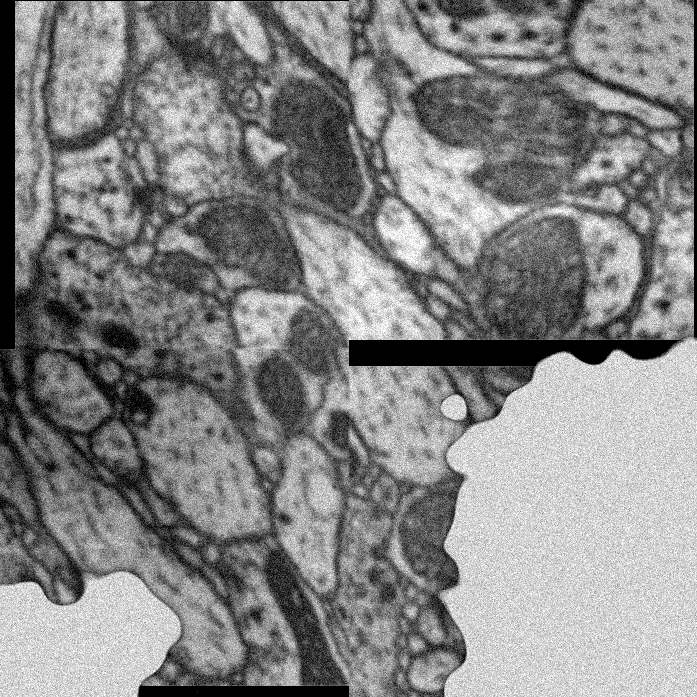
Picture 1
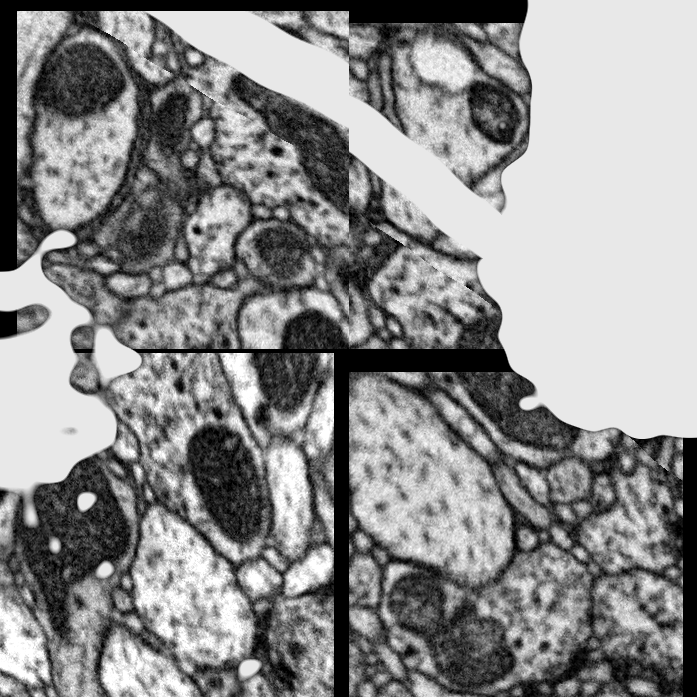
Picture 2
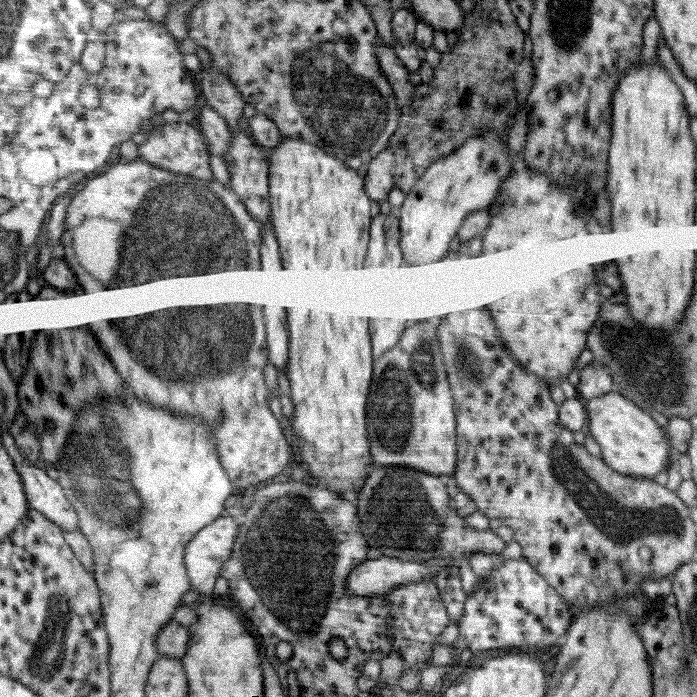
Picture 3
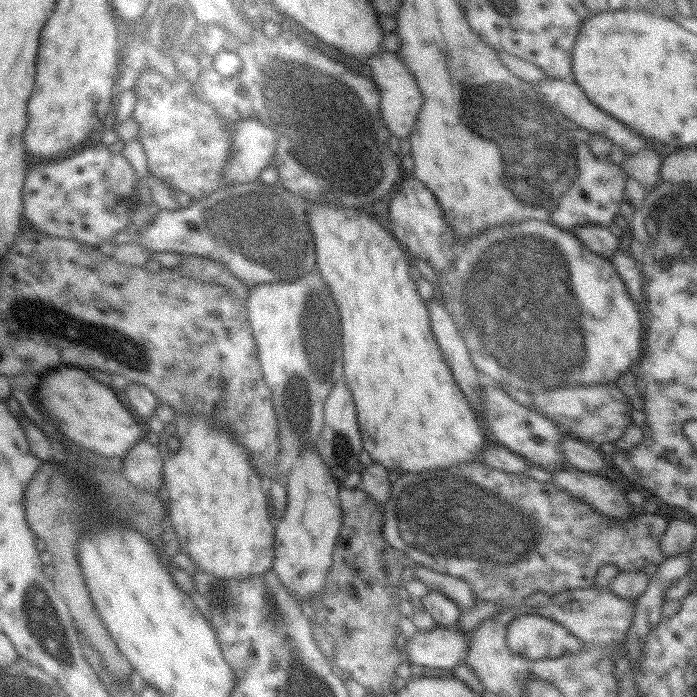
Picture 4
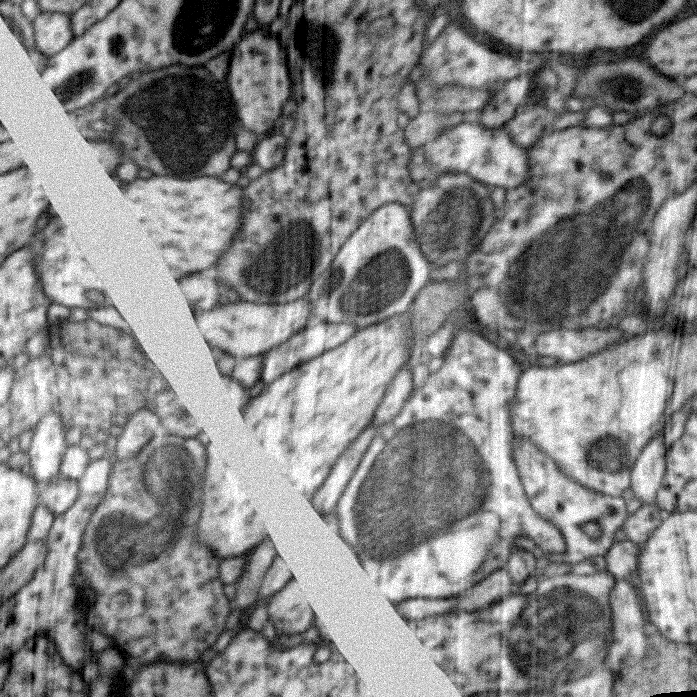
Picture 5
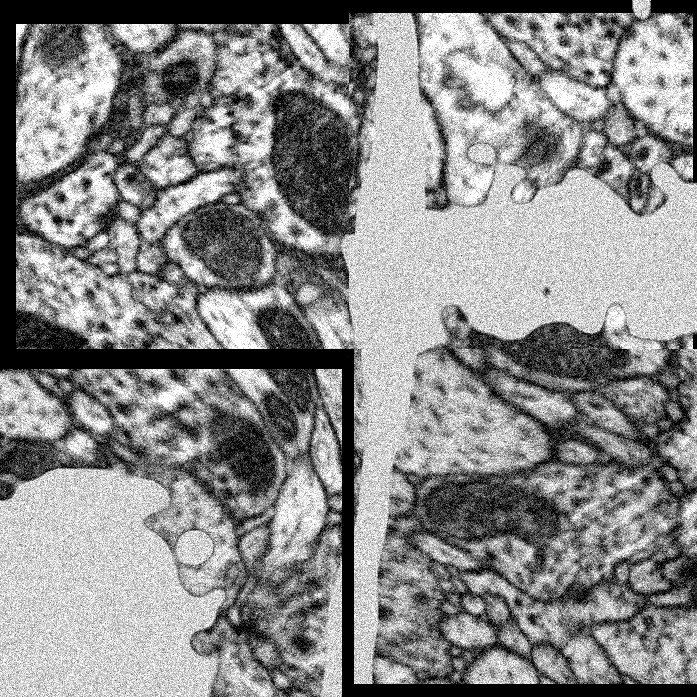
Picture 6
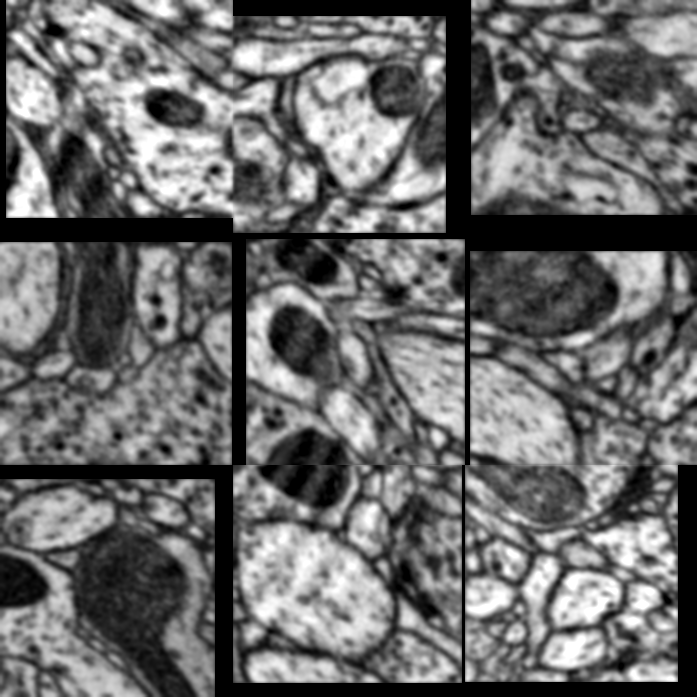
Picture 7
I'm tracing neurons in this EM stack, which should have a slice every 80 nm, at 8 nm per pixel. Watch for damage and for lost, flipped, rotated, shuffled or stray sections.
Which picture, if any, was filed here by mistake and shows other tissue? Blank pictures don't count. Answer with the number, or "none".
none

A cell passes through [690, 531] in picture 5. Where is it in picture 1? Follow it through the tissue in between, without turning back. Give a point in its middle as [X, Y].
[659, 46]

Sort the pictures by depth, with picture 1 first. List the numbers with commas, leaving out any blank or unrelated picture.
1, 4, 3, 6, 5, 2, 7

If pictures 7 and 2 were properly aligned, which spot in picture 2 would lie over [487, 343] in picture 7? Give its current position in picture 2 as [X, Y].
[475, 430]

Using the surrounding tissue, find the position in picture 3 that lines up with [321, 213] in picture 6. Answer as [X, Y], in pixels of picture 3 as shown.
[301, 518]

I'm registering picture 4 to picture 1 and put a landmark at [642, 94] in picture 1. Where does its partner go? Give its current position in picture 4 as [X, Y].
[627, 122]

